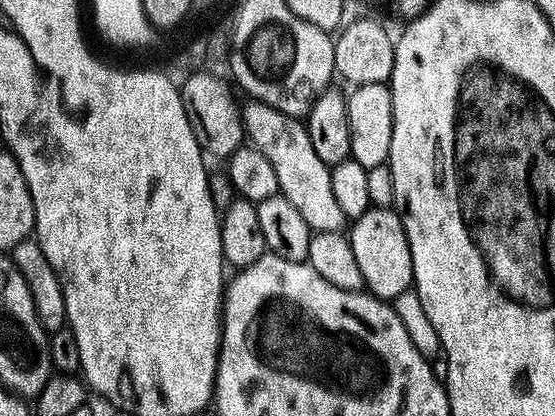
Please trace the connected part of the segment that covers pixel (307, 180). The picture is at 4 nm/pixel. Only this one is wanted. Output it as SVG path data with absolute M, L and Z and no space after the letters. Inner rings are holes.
M250 100L247 103L242 106L242 119L246 125L249 145L268 156L272 169L276 171L278 189L282 197L295 206L300 216L304 216L311 231L343 233L347 229L348 219L332 192L330 167L324 164L324 160L320 160L320 156L316 156L312 148L305 121L288 116L257 100Z

